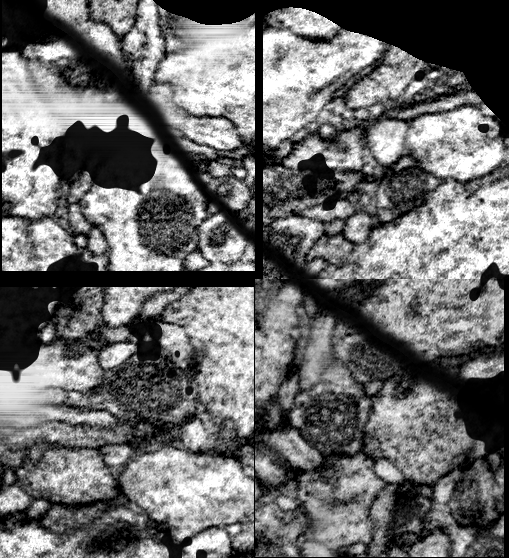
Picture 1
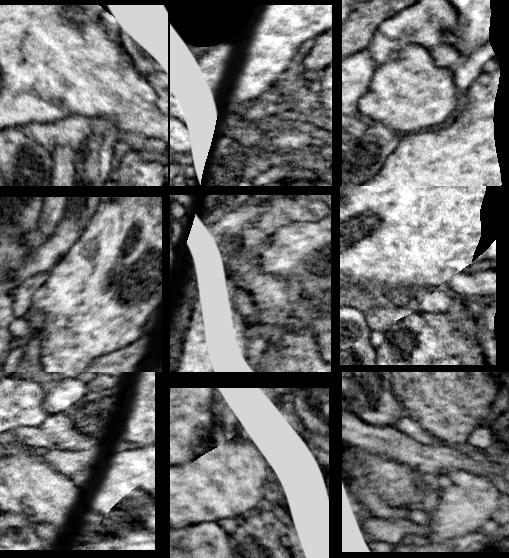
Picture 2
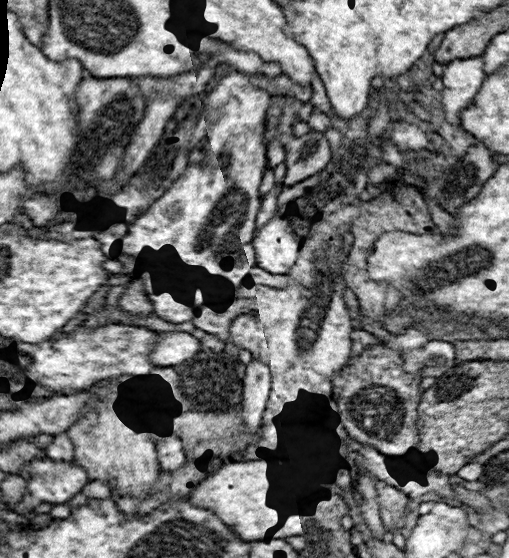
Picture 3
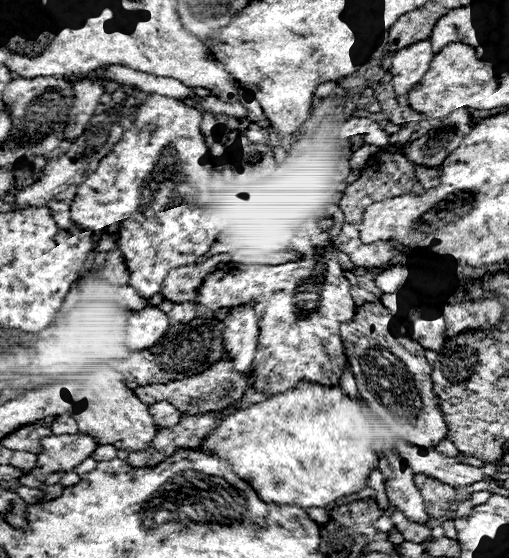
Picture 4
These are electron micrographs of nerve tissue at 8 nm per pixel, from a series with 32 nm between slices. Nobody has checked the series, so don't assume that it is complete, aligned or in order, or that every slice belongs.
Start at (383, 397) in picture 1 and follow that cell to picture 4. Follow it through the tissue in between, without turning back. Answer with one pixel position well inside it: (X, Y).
(487, 386)

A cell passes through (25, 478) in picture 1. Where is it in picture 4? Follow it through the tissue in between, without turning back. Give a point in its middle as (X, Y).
(107, 411)

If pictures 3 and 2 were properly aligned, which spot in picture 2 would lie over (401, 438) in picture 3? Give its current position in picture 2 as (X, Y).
(385, 404)

